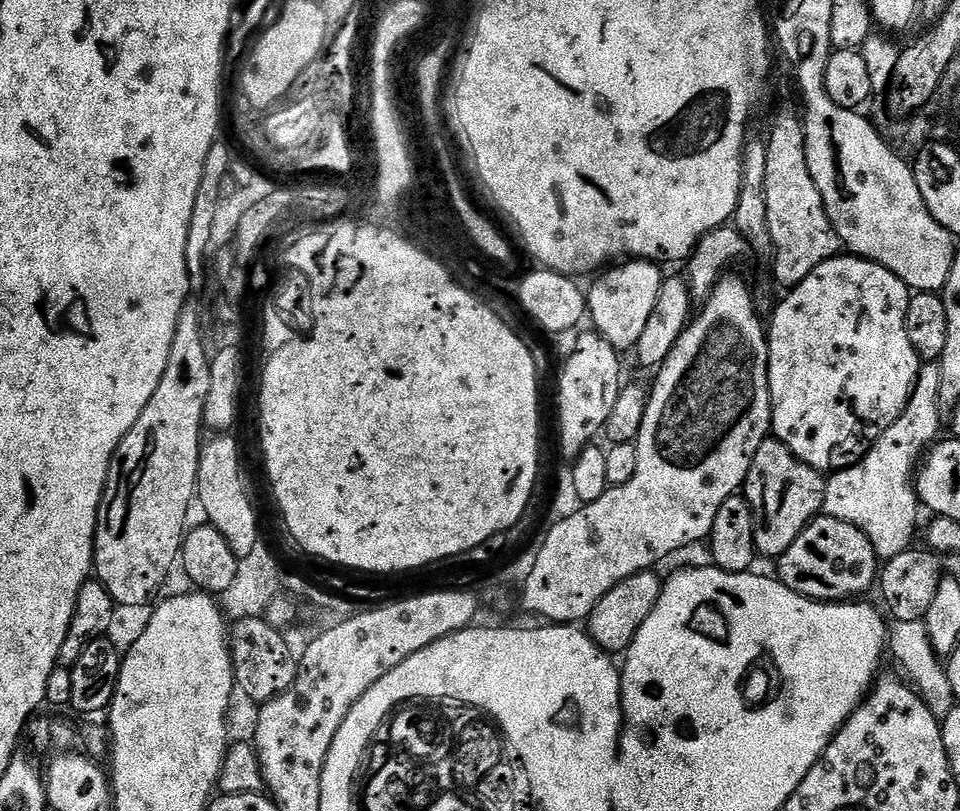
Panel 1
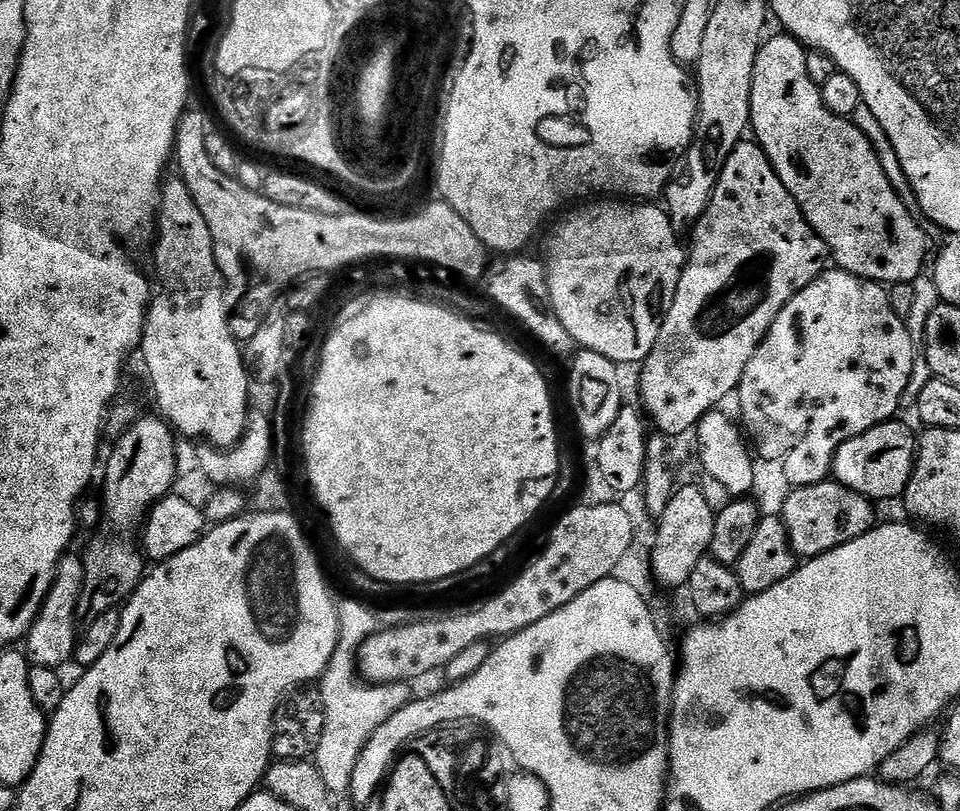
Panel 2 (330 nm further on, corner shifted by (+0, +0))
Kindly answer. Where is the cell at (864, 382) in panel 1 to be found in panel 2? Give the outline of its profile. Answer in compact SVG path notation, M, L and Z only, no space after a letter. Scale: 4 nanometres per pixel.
M821 271L819 278L803 288L774 318L766 338L746 362L738 389L739 419L747 439L756 440L755 451L760 458L781 464L793 489L827 481L832 476L836 451L847 440L897 415L918 355L905 317L894 314L885 285L849 272L828 271Z

